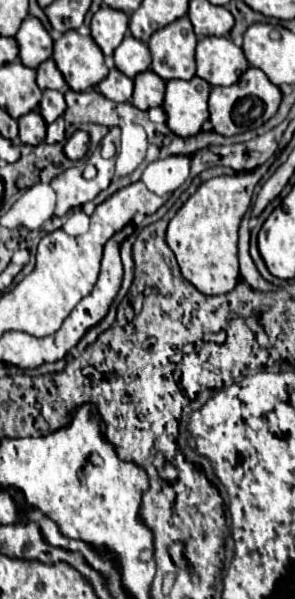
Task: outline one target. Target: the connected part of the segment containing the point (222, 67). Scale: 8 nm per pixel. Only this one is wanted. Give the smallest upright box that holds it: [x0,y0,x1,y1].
[197,37,249,85]

